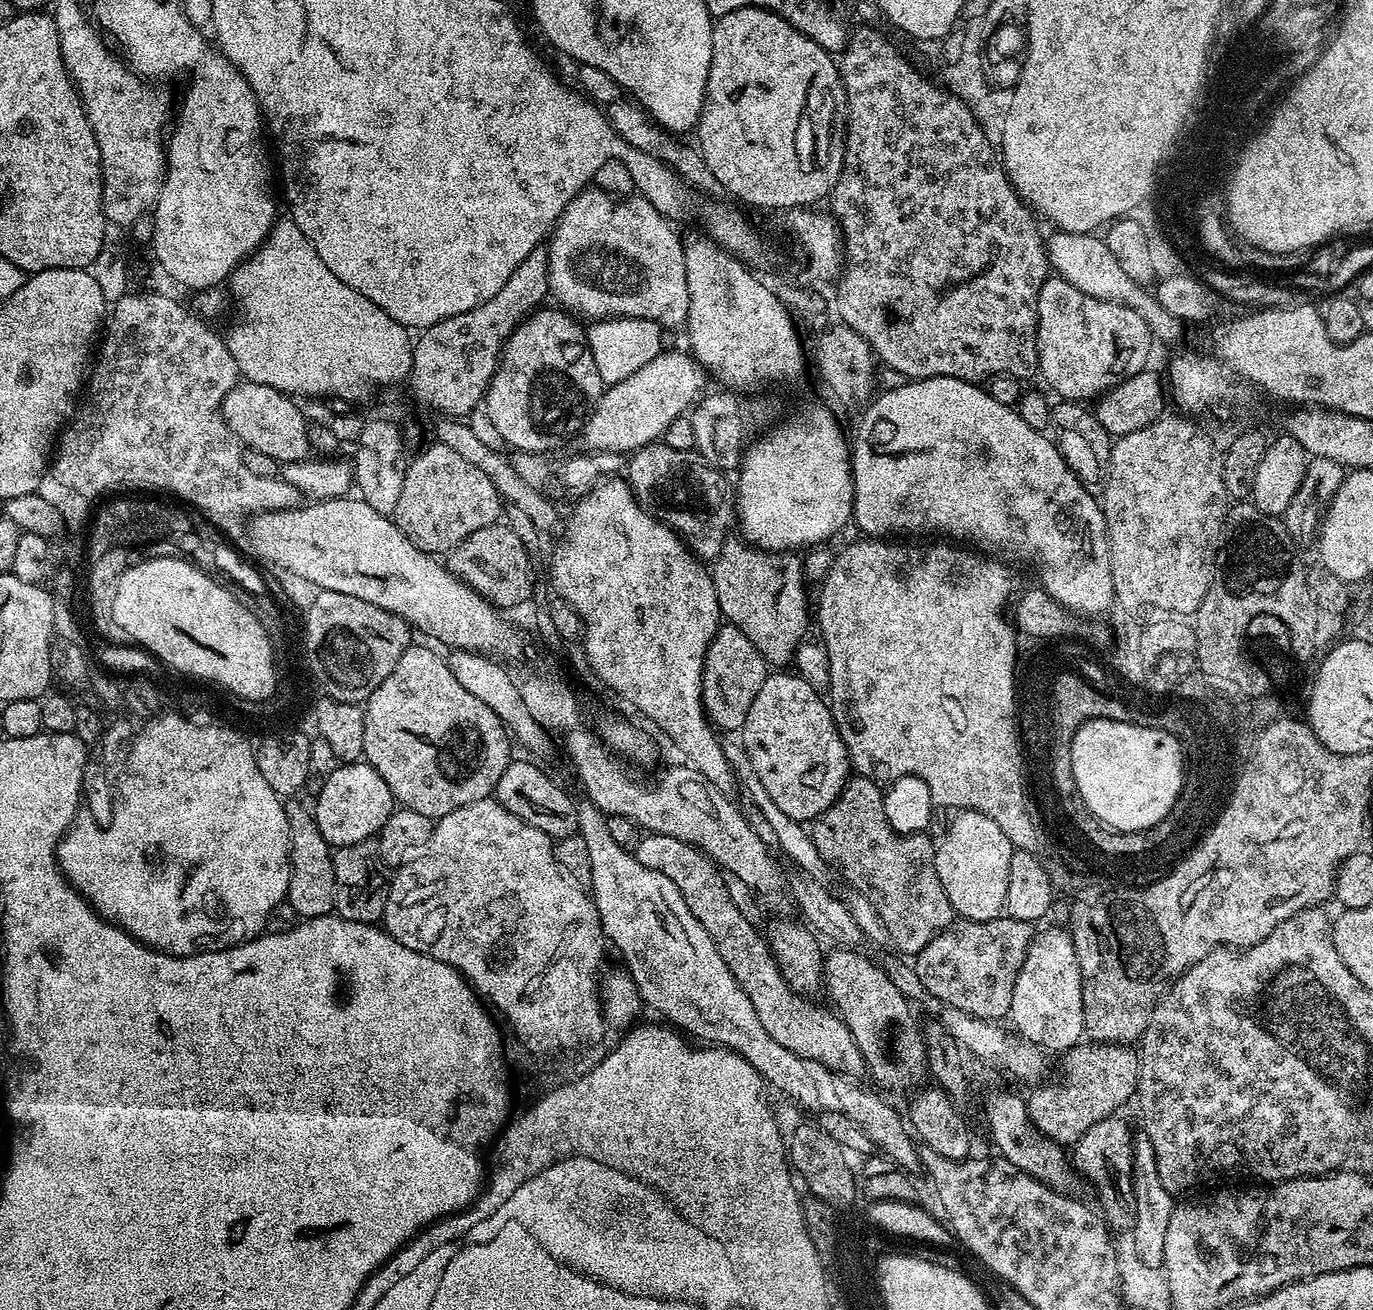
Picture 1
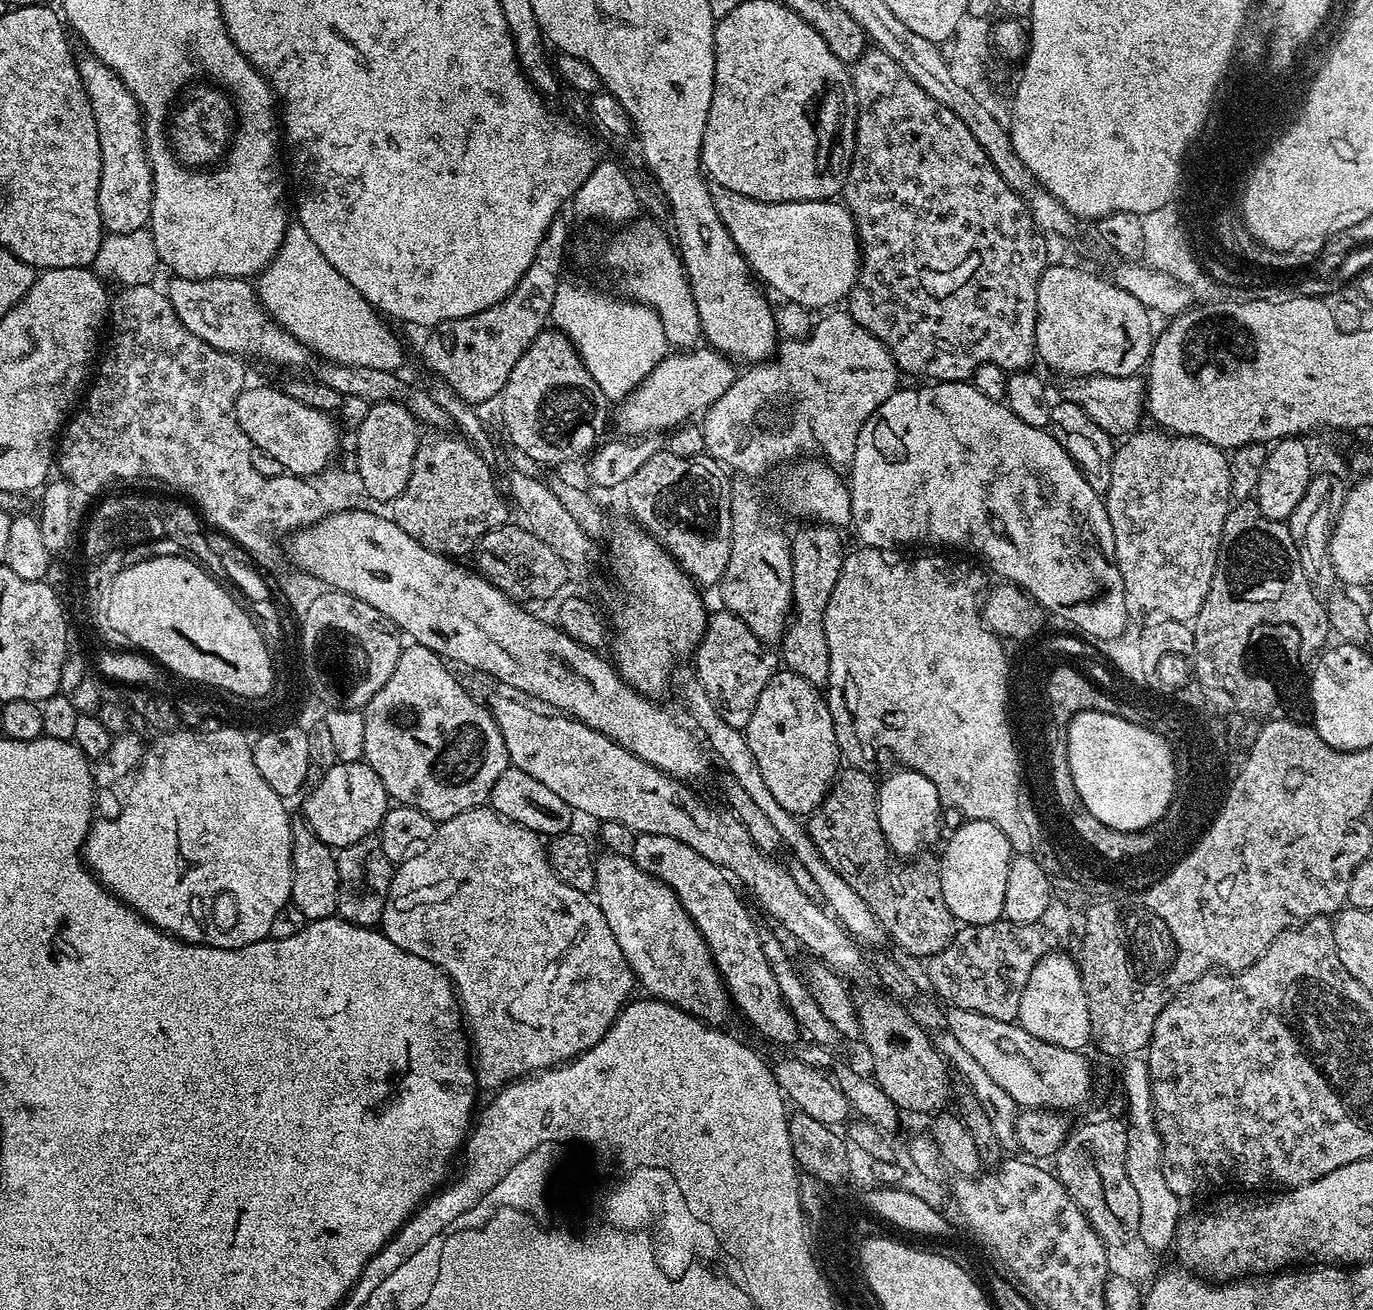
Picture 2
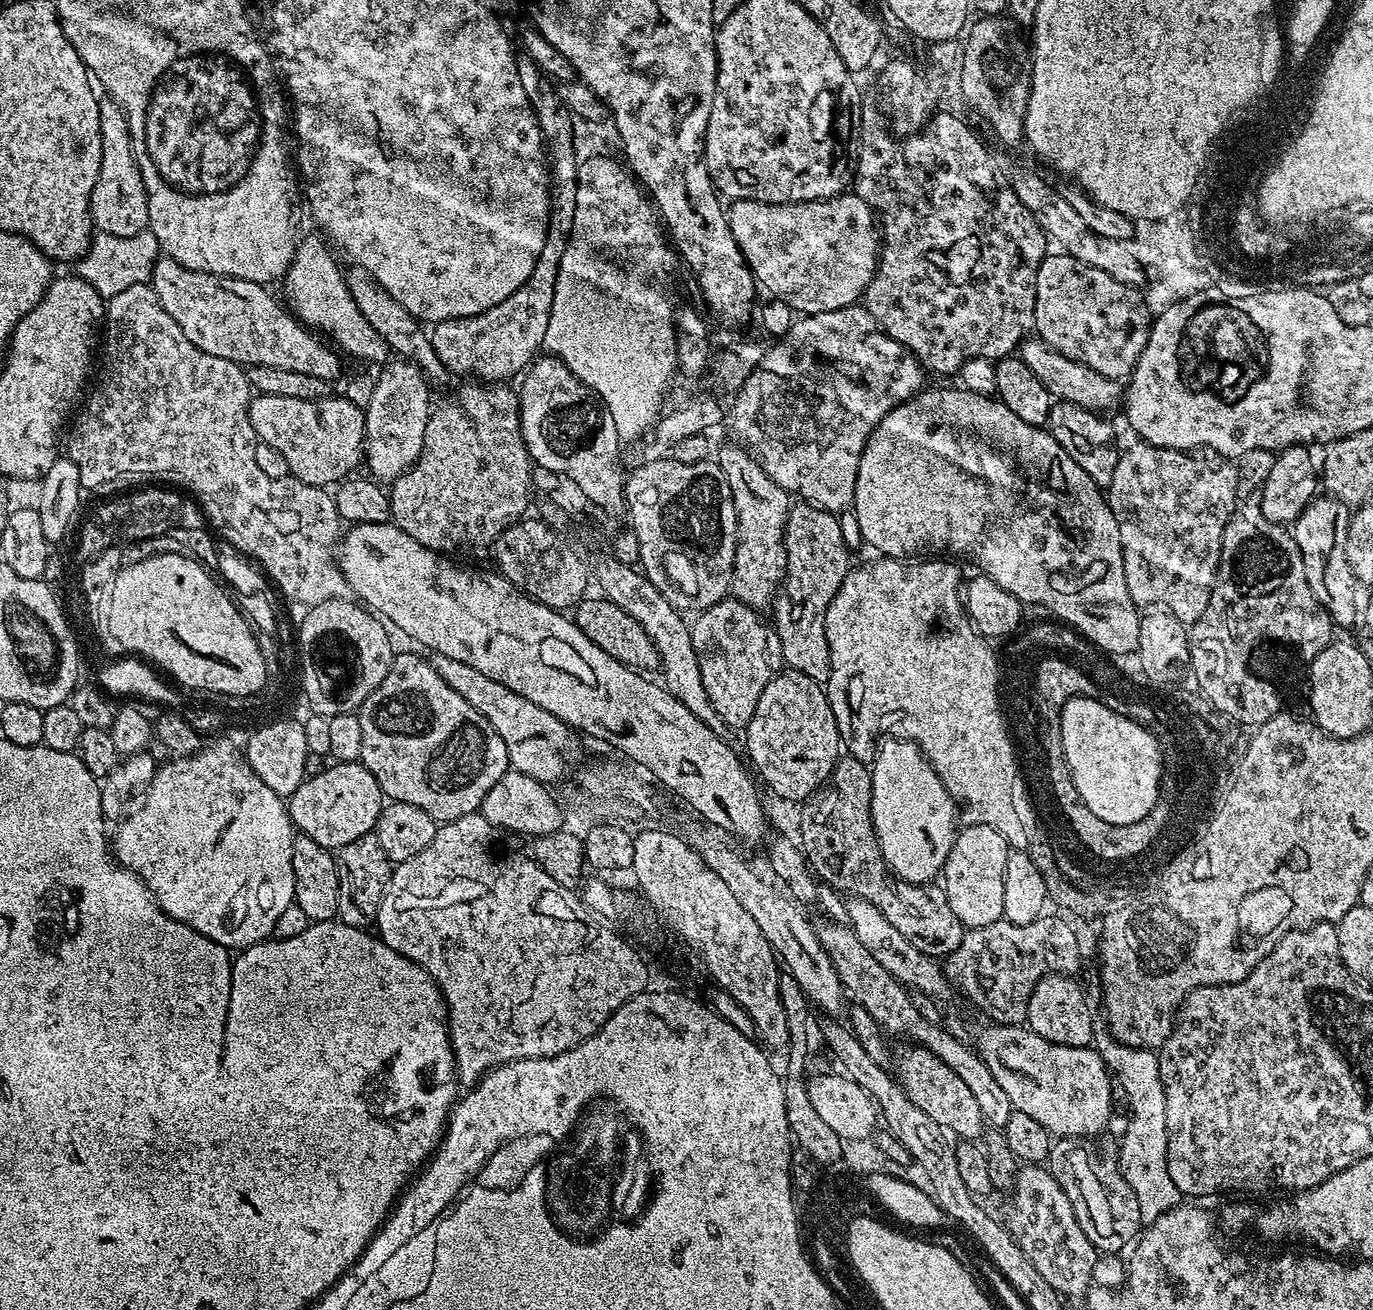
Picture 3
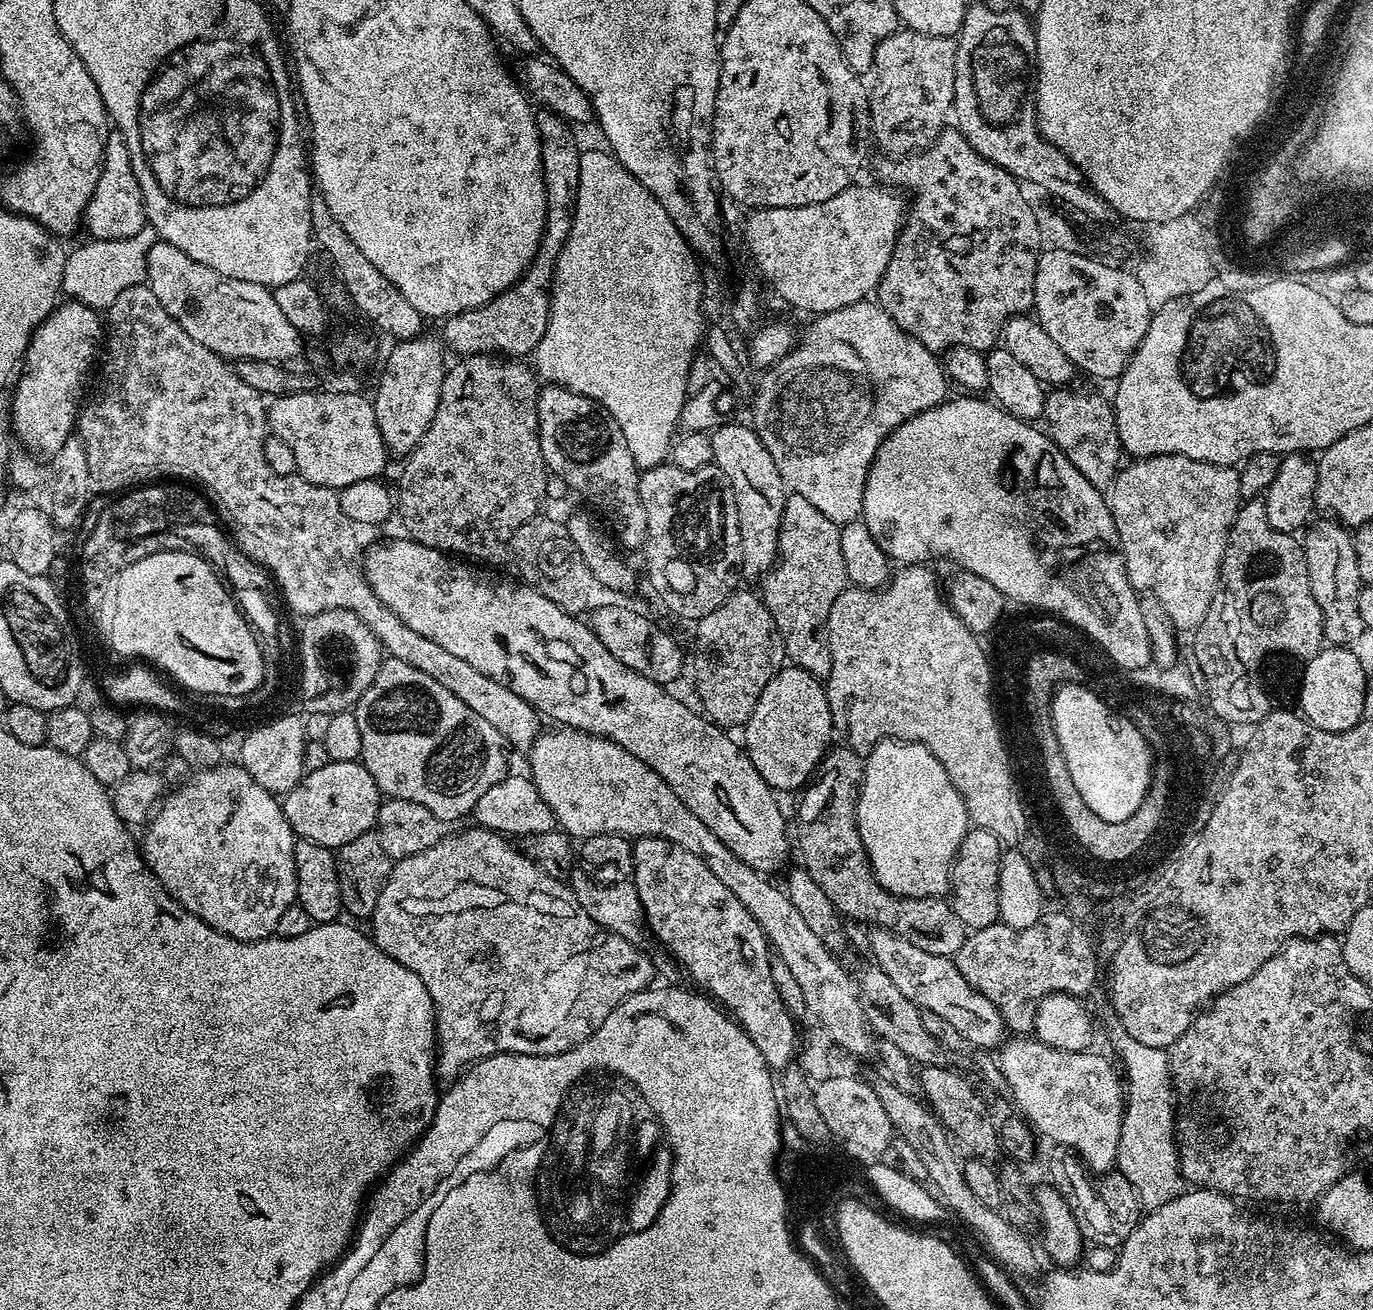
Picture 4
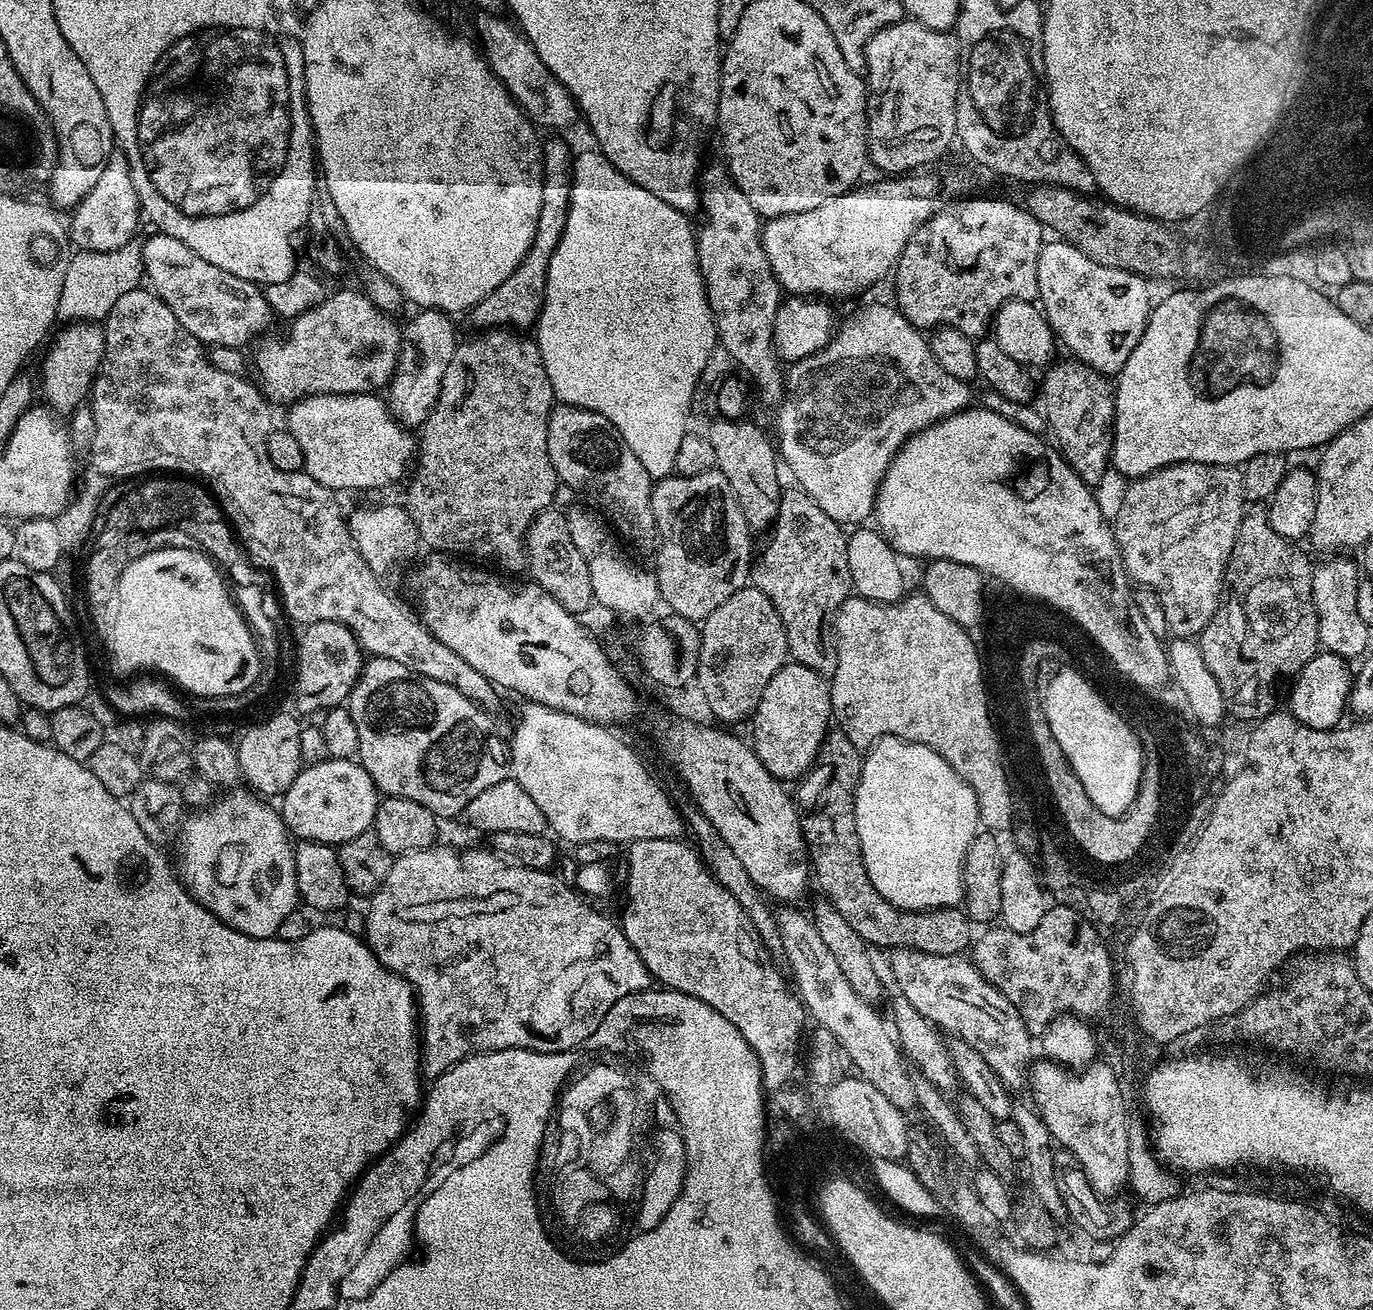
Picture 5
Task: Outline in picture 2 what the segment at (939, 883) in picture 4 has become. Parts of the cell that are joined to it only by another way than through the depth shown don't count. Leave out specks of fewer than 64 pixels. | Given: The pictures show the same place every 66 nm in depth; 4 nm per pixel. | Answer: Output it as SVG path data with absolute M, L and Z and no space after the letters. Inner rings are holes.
M911 770L896 771L900 772L886 777L884 784L882 780L878 788L880 825L882 834L892 847L892 851L901 858L912 858L923 853L927 849L924 848L927 844L941 839L940 812L942 813L942 805L938 798L938 790L934 790L934 782L930 782L930 778Z

